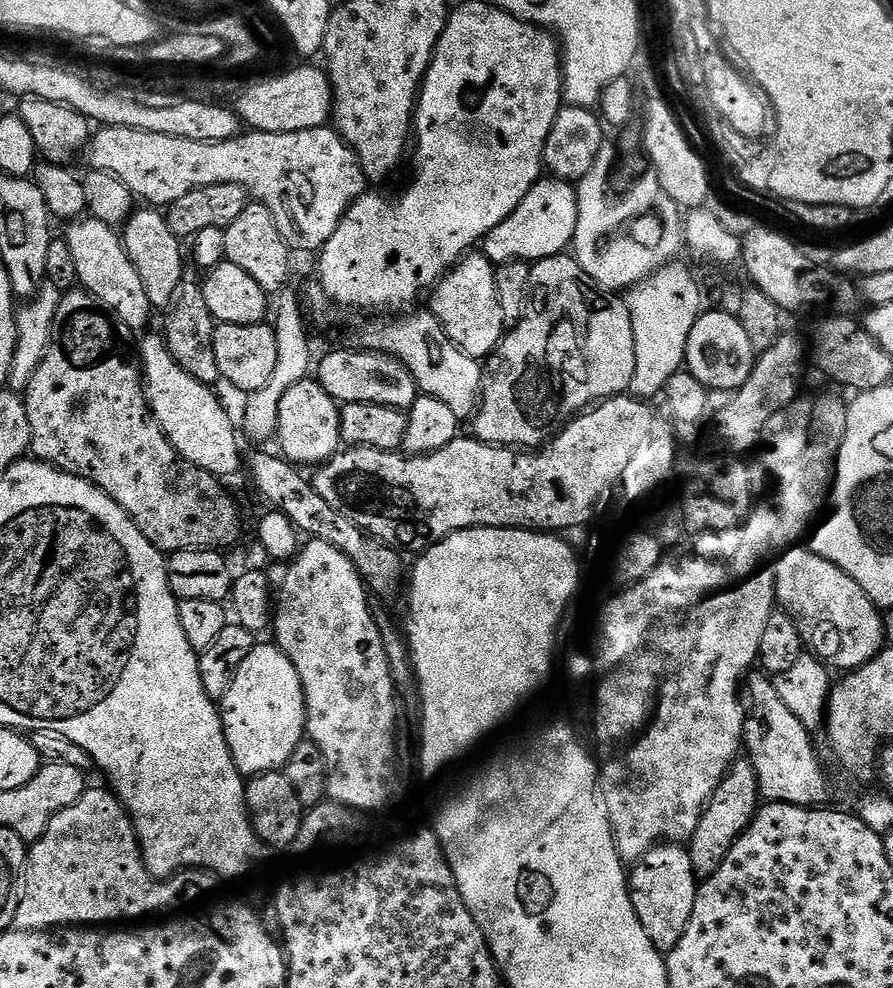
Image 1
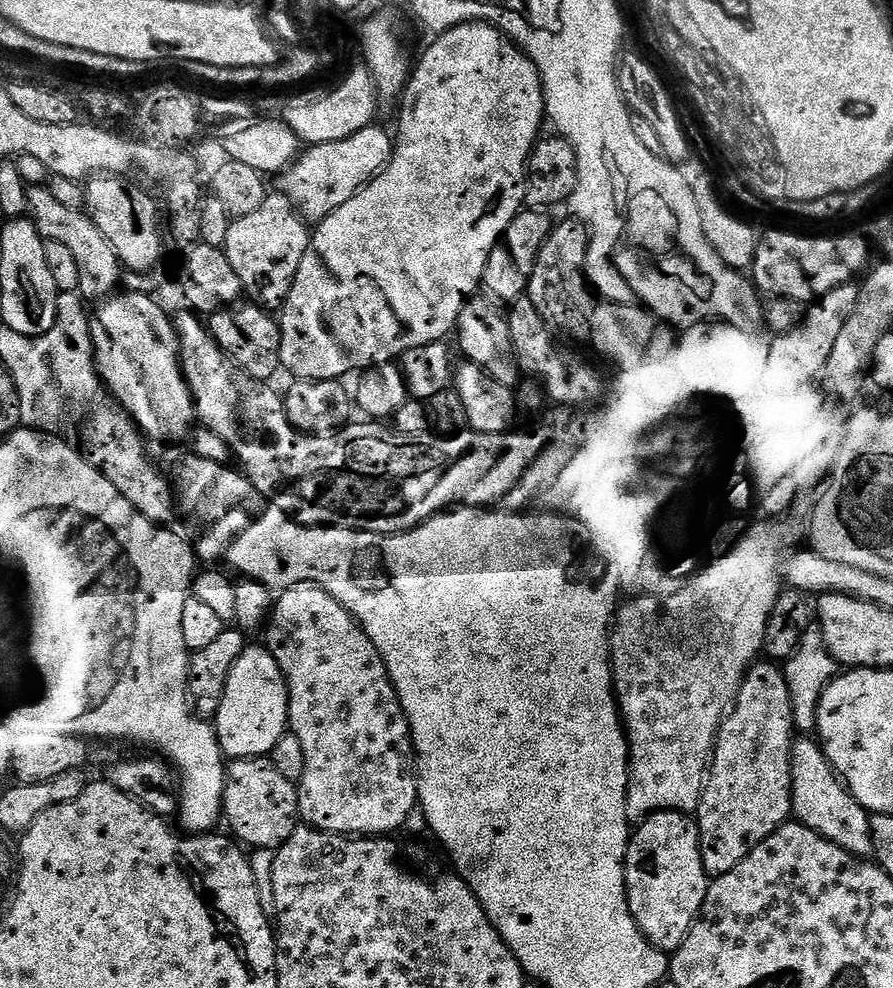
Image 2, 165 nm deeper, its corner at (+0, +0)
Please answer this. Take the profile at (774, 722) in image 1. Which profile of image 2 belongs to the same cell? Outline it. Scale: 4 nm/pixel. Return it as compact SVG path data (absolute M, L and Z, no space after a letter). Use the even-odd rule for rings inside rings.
M812 738L800 739L792 745L792 816L822 838L834 842L834 846L842 846L842 850L852 856L871 857L872 821L869 812L853 798L844 781L828 765L819 743Z

